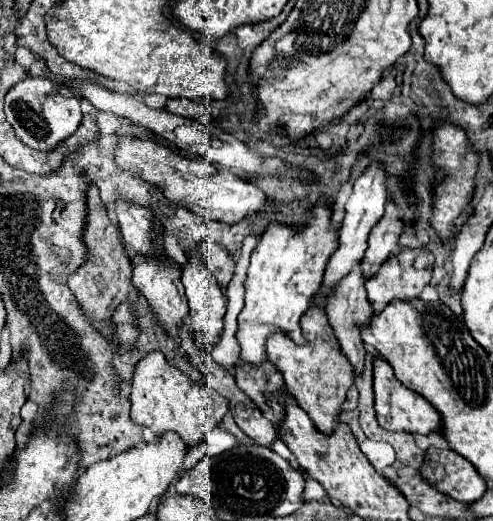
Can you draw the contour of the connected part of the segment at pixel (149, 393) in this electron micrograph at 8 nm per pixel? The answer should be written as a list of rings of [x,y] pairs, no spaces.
[[[152,351],[138,361],[132,379],[130,403],[130,417],[134,423],[152,429],[156,437],[162,437],[166,431],[174,431],[182,437],[186,447],[200,445],[228,411],[228,401],[222,395],[208,387],[194,385],[184,373],[168,365],[160,351]]]

